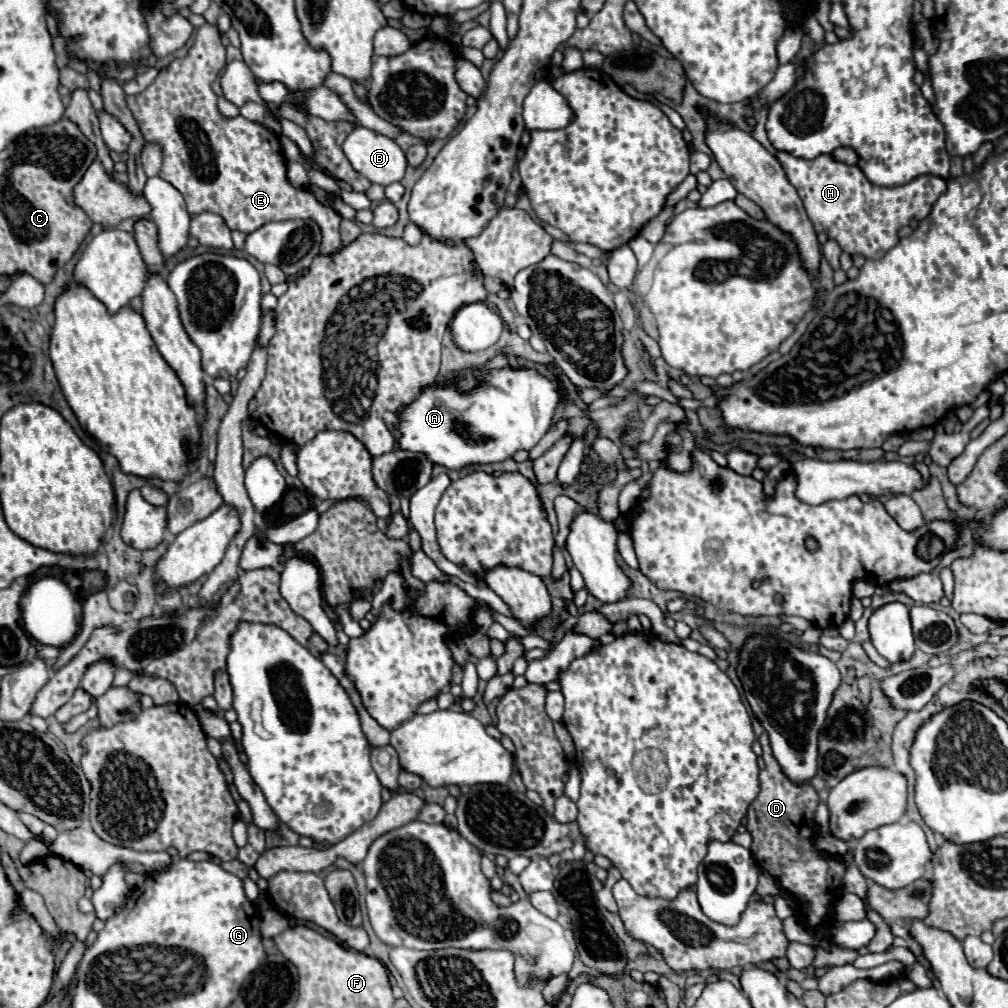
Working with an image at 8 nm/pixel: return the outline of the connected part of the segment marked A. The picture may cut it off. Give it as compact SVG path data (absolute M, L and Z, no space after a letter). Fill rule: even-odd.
M534 369L490 371L482 373L482 379L484 383L472 395L458 395L454 389L440 387L440 383L434 383L432 387L428 387L428 391L422 391L420 399L416 399L416 403L408 405L398 415L398 429L402 437L396 441L396 445L400 449L420 451L428 459L432 459L432 463L444 465L448 469L462 469L472 463L498 463L512 457L518 449L530 451L550 429L554 409L560 401L554 383Z

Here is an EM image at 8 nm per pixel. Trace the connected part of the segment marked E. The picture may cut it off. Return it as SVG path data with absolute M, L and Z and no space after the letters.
M202 25L196 31L194 45L186 57L174 59L166 71L160 71L154 83L140 95L126 97L132 115L138 121L138 127L144 135L146 143L158 143L162 151L162 169L160 177L176 187L184 201L190 217L196 217L204 211L216 213L224 219L230 229L238 229L242 233L252 233L264 223L284 221L284 219L316 219L322 229L322 245L320 253L330 255L340 247L340 215L324 207L316 201L316 197L306 189L296 189L286 179L286 161L282 155L282 147L278 135L266 129L260 123L252 123L244 117L224 119L216 109L216 95L212 91L212 81L226 67L226 49L220 43L220 31L216 25Z

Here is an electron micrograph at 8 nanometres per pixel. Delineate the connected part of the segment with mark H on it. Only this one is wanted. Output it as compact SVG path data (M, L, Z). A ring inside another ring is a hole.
M778 151L776 159L786 171L788 181L796 187L804 209L808 209L808 217L816 229L816 233L826 233L828 239L836 241L840 249L848 255L864 255L866 259L882 259L888 249L892 249L900 237L898 229L908 225L912 219L926 219L936 203L938 195L942 195L948 185L942 177L936 175L920 175L906 185L900 187L884 187L884 193L874 199L872 185L860 167L850 167L846 163L836 161L832 155L820 155L812 161L788 155L786 151Z

